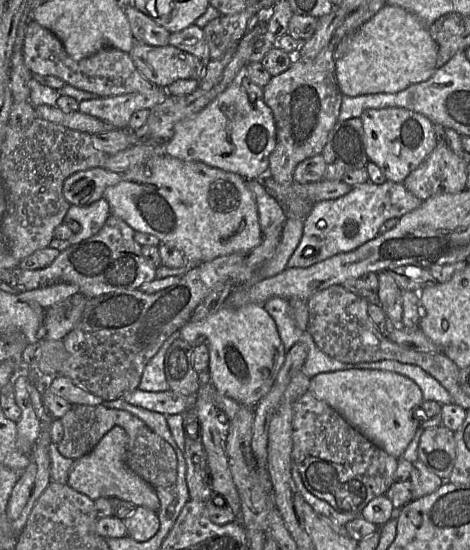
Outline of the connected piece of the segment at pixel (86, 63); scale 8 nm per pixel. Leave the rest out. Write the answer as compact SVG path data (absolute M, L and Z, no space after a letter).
M29 21L27 25L23 56L32 74L57 77L68 85L99 97L147 92L155 87L138 71L129 53L106 47L92 56L75 60L68 55L58 37L35 21Z

